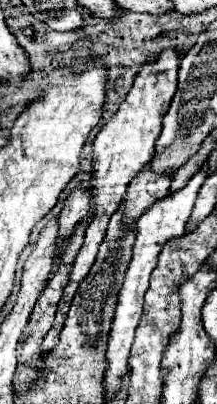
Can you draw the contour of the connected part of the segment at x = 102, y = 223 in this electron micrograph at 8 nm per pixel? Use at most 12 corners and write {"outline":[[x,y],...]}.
{"outline":[[180,55],[142,65],[92,151],[92,221],[42,355],[58,345],[130,181],[154,159]]}

